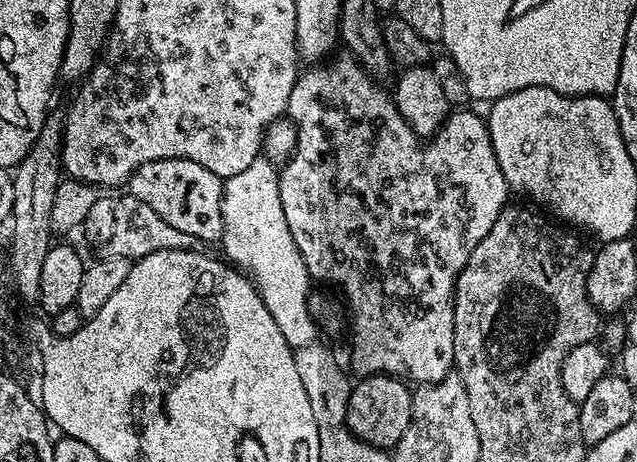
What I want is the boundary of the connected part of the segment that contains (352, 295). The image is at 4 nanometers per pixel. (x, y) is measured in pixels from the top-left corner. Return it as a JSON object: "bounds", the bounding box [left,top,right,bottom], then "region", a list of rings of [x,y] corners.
{"bounds":[278,57,508,384],"region":[[[353,57],[334,58],[323,61],[321,64],[311,65],[309,68],[303,69],[298,75],[296,84],[292,88],[292,96],[288,96],[288,104],[286,105],[286,114],[288,118],[298,125],[298,139],[294,142],[294,151],[290,154],[290,159],[286,162],[286,167],[281,167],[278,175],[278,187],[280,188],[280,204],[284,204],[284,220],[288,220],[288,232],[292,232],[292,240],[296,240],[296,248],[300,248],[300,256],[304,260],[304,264],[308,268],[311,279],[315,283],[331,282],[340,293],[346,297],[346,306],[350,309],[350,318],[348,314],[348,334],[350,330],[350,366],[349,369],[355,370],[355,375],[365,376],[367,374],[392,374],[395,378],[405,380],[410,384],[425,384],[427,382],[439,382],[444,380],[446,375],[455,369],[454,365],[454,286],[458,282],[460,272],[464,268],[464,264],[468,264],[468,256],[472,256],[472,252],[476,248],[476,244],[480,244],[480,240],[484,240],[484,236],[488,236],[488,232],[492,232],[492,224],[496,224],[496,220],[500,216],[500,212],[506,209],[508,205],[508,187],[504,180],[504,172],[500,172],[500,163],[496,160],[496,152],[492,148],[492,140],[490,133],[486,127],[485,117],[480,113],[473,114],[470,108],[458,108],[451,113],[450,117],[442,123],[442,126],[435,134],[431,134],[429,138],[423,140],[418,137],[418,133],[404,120],[404,116],[400,116],[400,112],[396,108],[391,91],[386,90],[382,86],[377,86],[375,79],[365,66],[361,66],[359,62],[354,61]]]}

